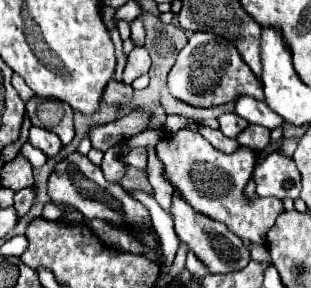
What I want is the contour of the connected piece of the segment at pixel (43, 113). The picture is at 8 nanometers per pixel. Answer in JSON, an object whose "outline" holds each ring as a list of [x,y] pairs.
{"outline":[[[31,97],[27,101],[27,115],[35,127],[49,129],[59,135],[59,139],[69,145],[75,137],[73,109],[57,99]]]}

